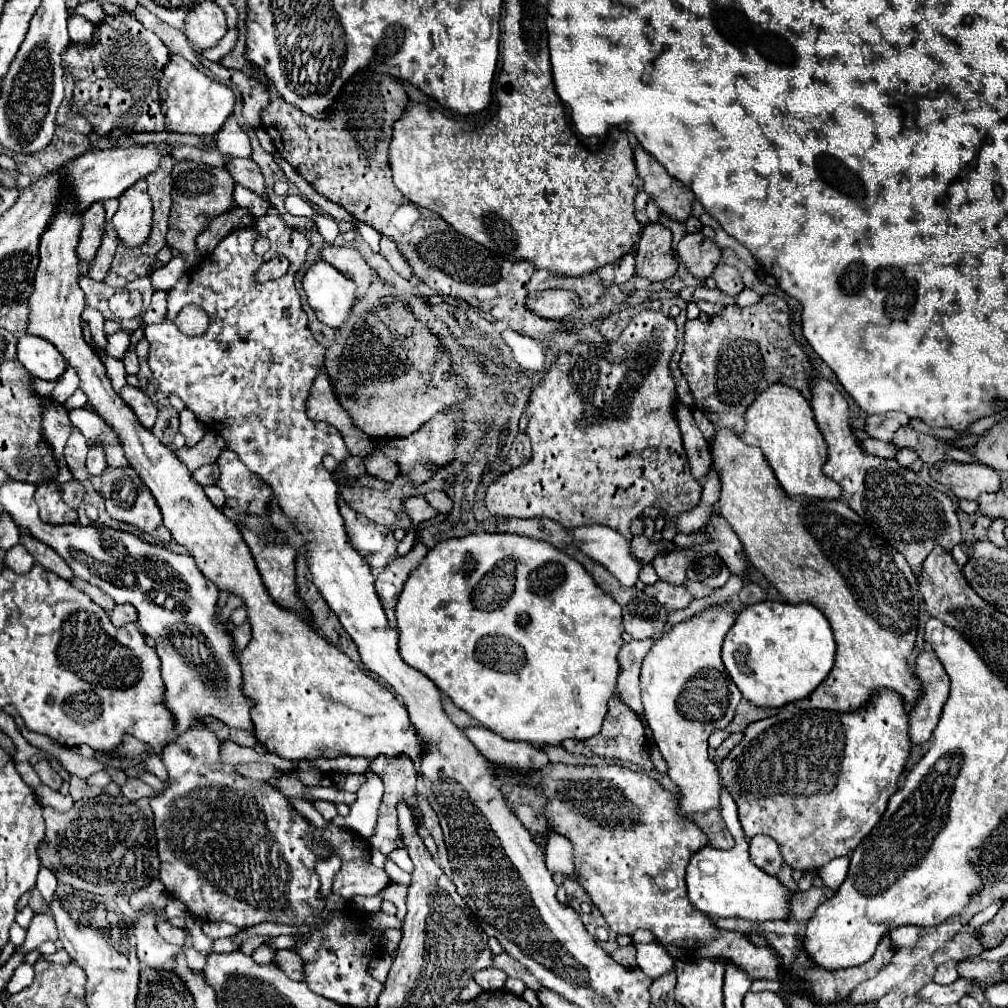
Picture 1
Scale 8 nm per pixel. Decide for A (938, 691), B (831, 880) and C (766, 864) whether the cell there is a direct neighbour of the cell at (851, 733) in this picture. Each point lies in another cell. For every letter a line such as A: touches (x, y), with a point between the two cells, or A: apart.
A: touches (908, 729)
B: touches (831, 860)
C: touches (775, 841)

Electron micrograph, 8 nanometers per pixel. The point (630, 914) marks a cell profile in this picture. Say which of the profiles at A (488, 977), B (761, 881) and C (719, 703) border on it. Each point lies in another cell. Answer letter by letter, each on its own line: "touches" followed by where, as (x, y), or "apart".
A: apart
B: touches (686, 887)
C: touches (677, 811)

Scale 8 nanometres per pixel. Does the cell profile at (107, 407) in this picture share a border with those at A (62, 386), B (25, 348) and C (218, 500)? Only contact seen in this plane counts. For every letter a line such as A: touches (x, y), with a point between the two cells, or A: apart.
A: touches (77, 374)
B: touches (52, 344)
C: touches (210, 500)

